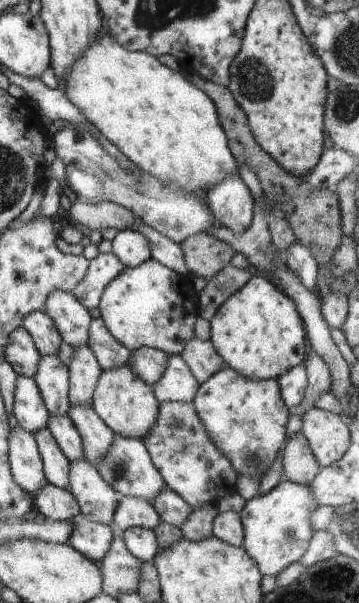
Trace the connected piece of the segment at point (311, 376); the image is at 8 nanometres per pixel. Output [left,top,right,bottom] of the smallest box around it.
[299,350,332,410]

